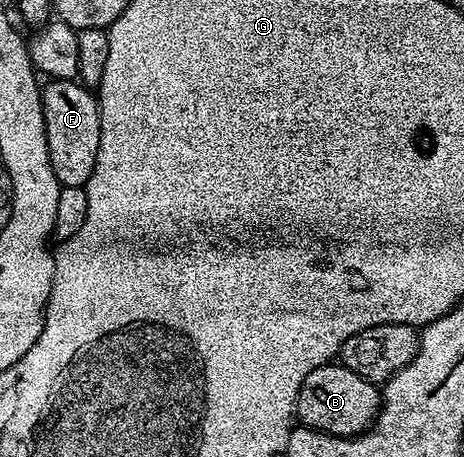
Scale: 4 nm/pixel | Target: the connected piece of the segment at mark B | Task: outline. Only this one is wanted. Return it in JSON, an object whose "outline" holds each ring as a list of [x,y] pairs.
{"outline":[[[339,362],[324,364],[310,370],[298,390],[295,419],[303,427],[331,436],[357,436],[367,431],[375,421],[382,406],[382,392],[365,376],[354,374],[354,370]]]}

